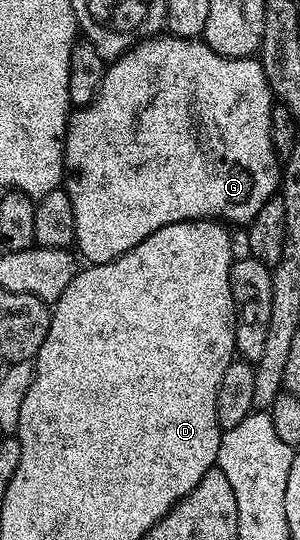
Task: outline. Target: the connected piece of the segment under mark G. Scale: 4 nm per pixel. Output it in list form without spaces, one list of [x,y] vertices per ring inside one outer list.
[[[156,35],[148,37],[147,40],[134,45],[127,53],[114,58],[105,71],[101,91],[97,91],[97,95],[89,104],[76,108],[67,118],[67,134],[63,144],[63,172],[69,203],[73,203],[73,219],[77,222],[75,245],[78,256],[82,260],[84,257],[84,262],[93,265],[109,263],[125,251],[137,247],[137,243],[153,235],[153,231],[169,227],[169,223],[222,219],[232,226],[246,226],[257,215],[257,211],[265,207],[267,200],[276,196],[281,189],[281,159],[276,155],[271,142],[272,104],[271,88],[265,79],[265,71],[260,61],[255,57],[217,55],[217,51],[213,51],[202,39]]]

